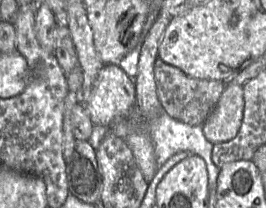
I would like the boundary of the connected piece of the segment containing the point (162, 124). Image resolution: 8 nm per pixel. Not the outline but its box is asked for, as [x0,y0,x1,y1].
[145,111,220,191]

